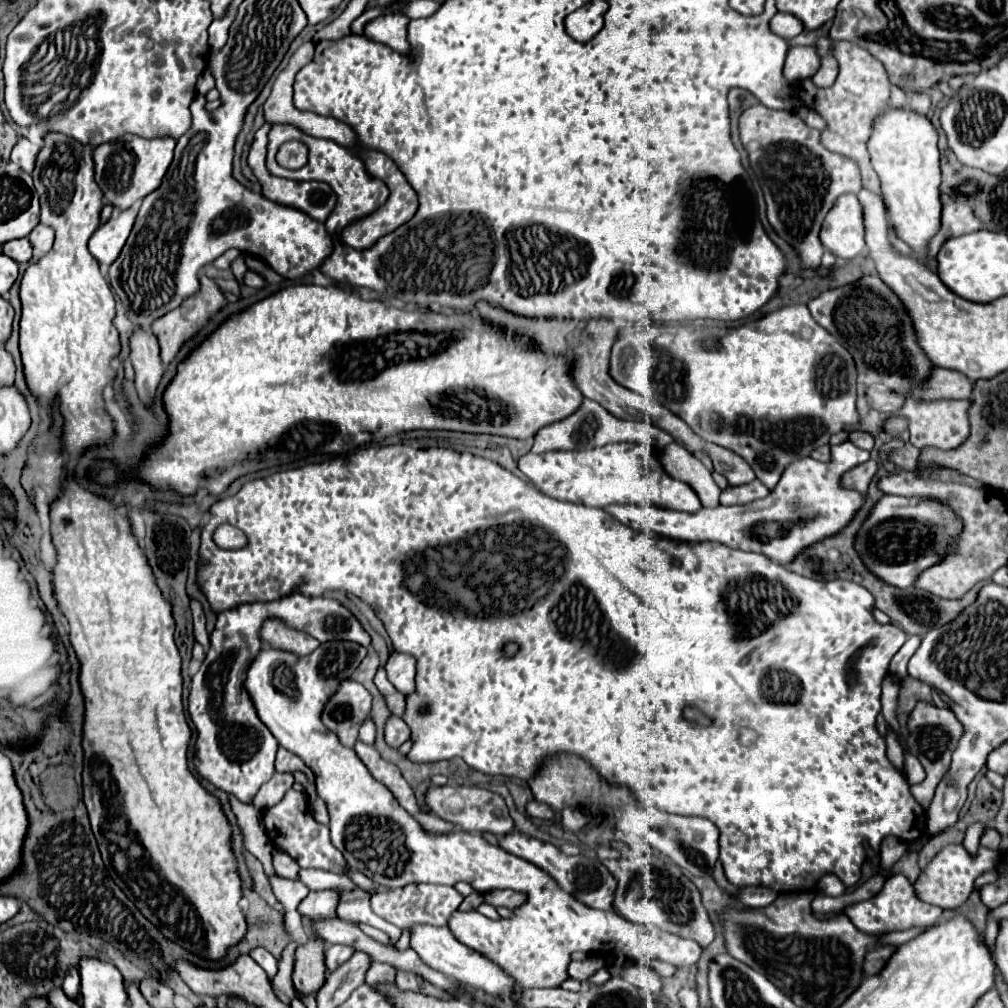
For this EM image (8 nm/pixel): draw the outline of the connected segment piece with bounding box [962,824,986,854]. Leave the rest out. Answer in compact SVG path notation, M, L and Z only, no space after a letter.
M972 824L972 826L968 826L968 830L966 830L966 836L964 836L964 846L968 848L968 852L970 854L976 854L976 850L978 850L978 846L980 846L980 838L982 838L982 834L984 834L984 830L986 830L986 824L982 824L984 828L978 828L978 824Z

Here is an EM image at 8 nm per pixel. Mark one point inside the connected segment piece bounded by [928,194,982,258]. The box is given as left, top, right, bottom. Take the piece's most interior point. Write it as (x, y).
(958, 219)

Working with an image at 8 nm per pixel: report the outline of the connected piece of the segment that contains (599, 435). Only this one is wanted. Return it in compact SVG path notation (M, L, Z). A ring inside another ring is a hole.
M586 398L572 416L556 422L552 426L542 428L538 432L538 436L534 438L532 452L542 454L542 452L552 452L552 450L590 450L596 446L612 444L612 442L638 442L638 436L642 438L640 422L620 420L620 418L612 416L610 412L606 412L598 402Z

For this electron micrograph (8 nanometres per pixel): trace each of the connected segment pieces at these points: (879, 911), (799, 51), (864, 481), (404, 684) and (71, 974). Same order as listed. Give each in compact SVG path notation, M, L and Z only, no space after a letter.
M892 874L876 896L872 896L870 900L846 906L842 914L846 914L852 920L852 924L866 934L884 934L884 932L894 932L894 930L908 930L918 924L936 924L942 920L944 910L918 900L912 884L908 882L904 874Z
M792 46L786 64L784 76L788 82L802 82L812 78L820 68L820 56L816 46Z
M868 460L866 464L860 464L860 466L852 468L850 472L846 472L846 476L842 476L842 484L846 484L848 488L866 492L870 482L872 482L872 478L876 476L876 472L878 472L878 462L876 460Z
M394 652L386 662L388 680L402 692L410 694L414 690L414 658Z
M74 966L68 968L66 976L64 976L64 984L62 984L64 992L72 996L72 1000L76 1000L78 992L80 992L80 976L78 976L78 970Z

